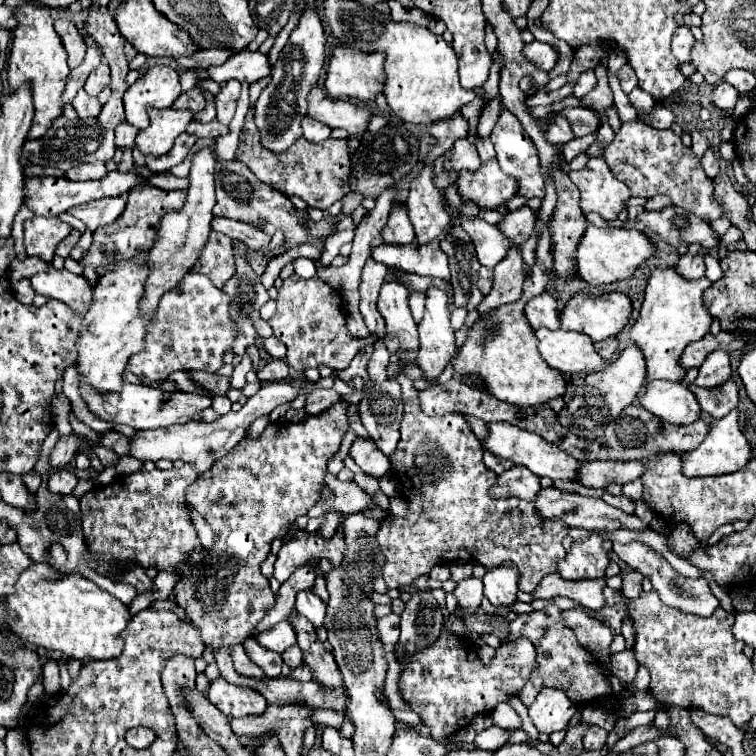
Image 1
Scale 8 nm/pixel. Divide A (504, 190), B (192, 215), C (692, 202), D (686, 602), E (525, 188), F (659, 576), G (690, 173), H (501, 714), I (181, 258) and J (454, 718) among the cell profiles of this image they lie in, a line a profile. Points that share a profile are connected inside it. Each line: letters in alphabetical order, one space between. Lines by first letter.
A
B I
C G
D F
E
H
J

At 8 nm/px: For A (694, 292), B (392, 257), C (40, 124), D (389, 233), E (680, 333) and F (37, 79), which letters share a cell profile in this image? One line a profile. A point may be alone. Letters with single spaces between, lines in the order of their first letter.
A E
B
C F
D

